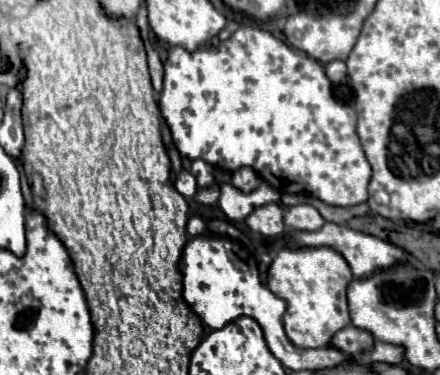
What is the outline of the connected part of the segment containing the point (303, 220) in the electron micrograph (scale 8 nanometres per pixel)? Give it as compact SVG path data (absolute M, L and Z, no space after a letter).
M297 204L285 210L285 226L291 230L319 230L325 224L317 208L309 204Z

